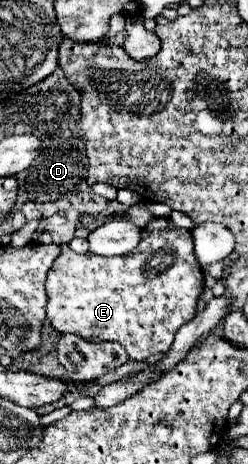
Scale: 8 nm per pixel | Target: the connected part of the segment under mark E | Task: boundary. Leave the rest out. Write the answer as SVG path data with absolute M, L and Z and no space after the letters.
M155 217L155 227L143 227L141 243L133 253L121 257L77 255L67 245L55 259L47 277L47 319L59 333L77 333L87 339L119 341L131 361L143 361L149 355L167 353L181 325L197 313L197 301L203 291L203 273L193 253L191 231L179 229L169 217Z

